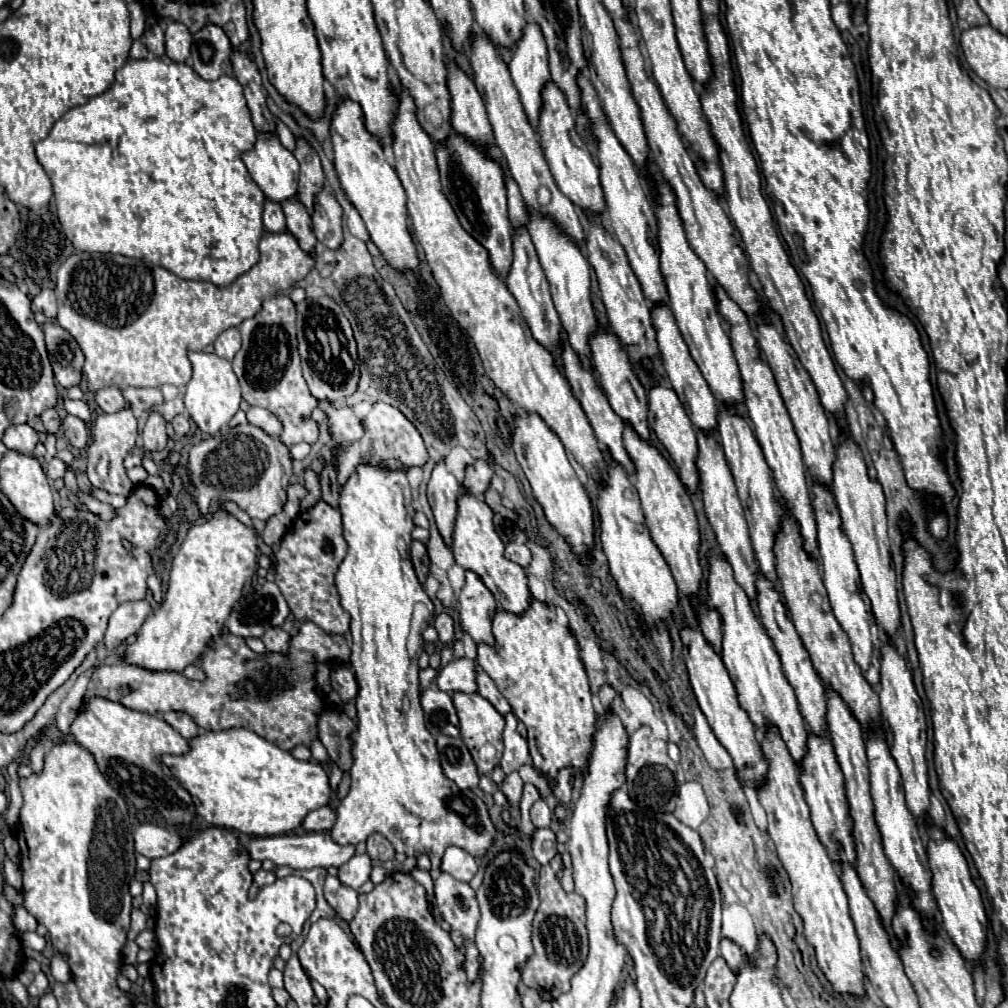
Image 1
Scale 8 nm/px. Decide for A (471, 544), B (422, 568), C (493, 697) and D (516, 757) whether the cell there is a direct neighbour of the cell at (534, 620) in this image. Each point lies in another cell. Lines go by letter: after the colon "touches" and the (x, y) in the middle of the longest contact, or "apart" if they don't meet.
A: touches (516, 613)
B: apart
C: touches (496, 687)
D: touches (529, 752)

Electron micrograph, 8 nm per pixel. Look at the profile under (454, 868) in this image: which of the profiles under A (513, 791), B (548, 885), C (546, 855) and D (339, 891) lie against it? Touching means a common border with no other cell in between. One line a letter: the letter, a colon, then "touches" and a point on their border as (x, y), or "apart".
A: apart
B: apart
C: apart
D: apart

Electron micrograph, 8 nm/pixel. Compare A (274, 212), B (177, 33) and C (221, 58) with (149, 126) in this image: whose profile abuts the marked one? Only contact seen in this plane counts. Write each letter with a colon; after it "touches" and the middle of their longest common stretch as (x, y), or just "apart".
A: touches (262, 213)
B: touches (174, 61)
C: touches (205, 78)

